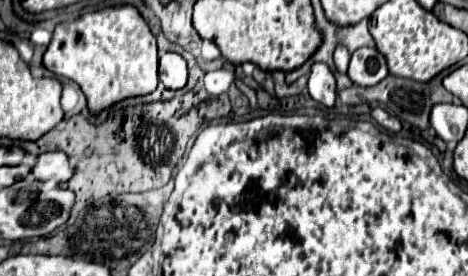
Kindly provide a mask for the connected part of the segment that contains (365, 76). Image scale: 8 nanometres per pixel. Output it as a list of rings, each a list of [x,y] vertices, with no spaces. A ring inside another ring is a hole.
[[[358,48],[348,66],[348,78],[358,86],[374,86],[388,76],[386,60],[376,48]]]

